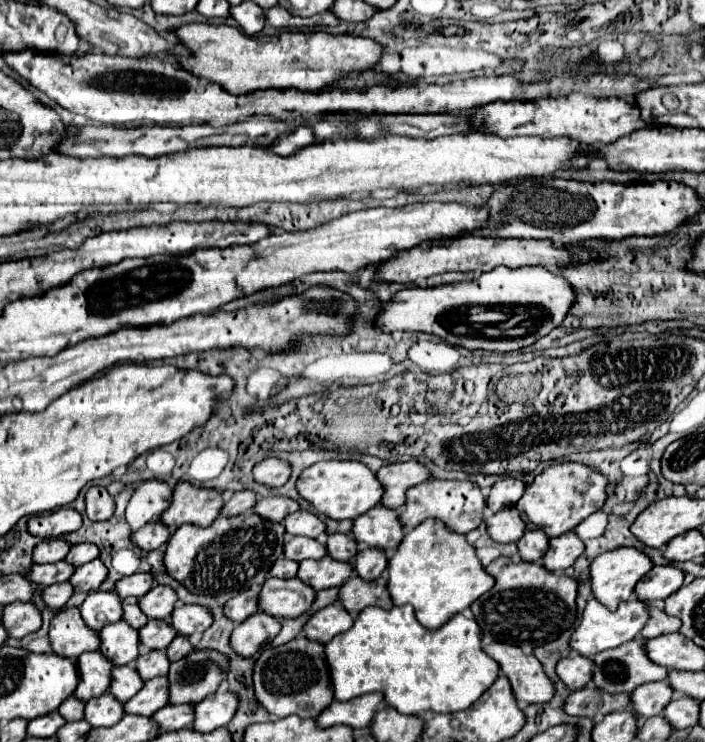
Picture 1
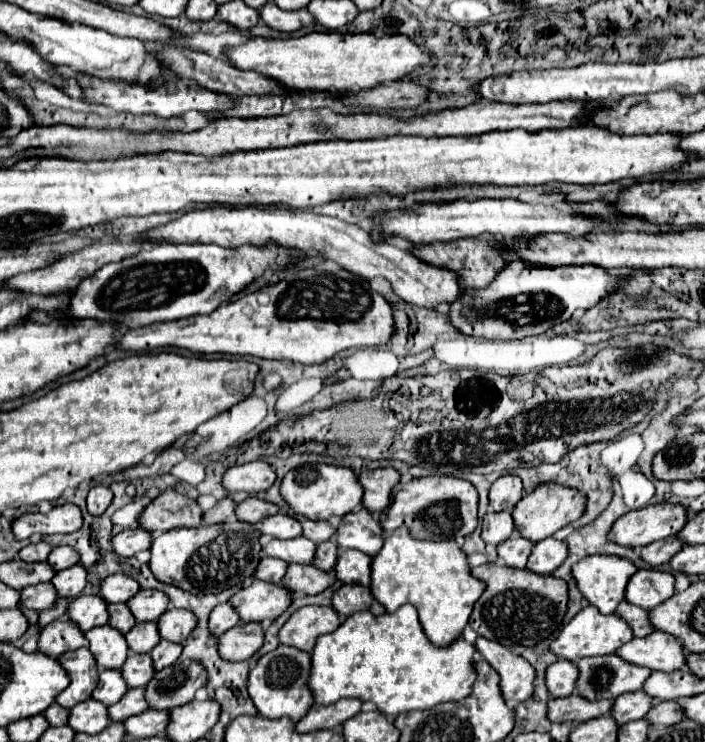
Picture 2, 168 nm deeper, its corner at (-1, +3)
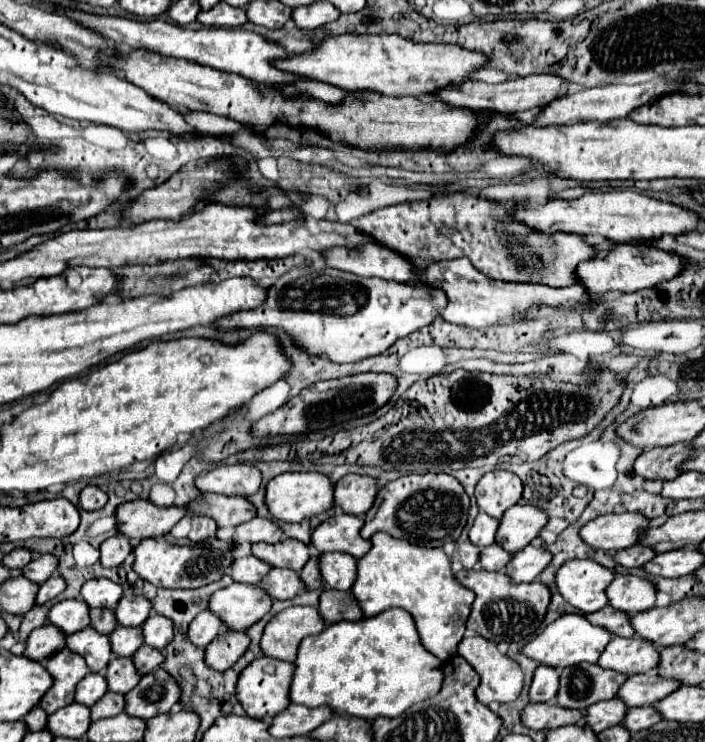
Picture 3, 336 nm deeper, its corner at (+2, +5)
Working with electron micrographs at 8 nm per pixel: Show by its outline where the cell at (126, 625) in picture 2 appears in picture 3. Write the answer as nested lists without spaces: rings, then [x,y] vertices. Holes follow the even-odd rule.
[[[90,610],[90,626],[100,634],[110,634],[116,628],[112,610]]]

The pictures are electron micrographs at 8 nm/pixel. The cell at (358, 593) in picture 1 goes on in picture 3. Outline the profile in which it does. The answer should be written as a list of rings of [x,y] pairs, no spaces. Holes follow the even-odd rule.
[[[324,590],[320,594],[320,606],[318,612],[324,620],[324,624],[334,624],[340,620],[362,620],[362,610],[358,608],[358,602],[350,592],[338,592],[338,590]]]

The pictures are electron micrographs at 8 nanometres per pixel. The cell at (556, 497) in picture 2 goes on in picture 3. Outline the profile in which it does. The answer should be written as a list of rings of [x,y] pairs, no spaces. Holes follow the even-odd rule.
[[[516,504],[504,512],[496,530],[496,542],[506,552],[514,554],[540,534],[542,524],[546,524],[546,516],[542,516],[538,508],[530,504]]]

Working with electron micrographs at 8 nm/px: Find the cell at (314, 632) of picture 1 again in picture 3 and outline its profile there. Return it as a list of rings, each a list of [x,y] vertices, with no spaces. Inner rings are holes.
[[[292,606],[276,614],[264,628],[260,650],[264,656],[294,662],[298,644],[310,634],[324,630],[324,622],[312,606]]]

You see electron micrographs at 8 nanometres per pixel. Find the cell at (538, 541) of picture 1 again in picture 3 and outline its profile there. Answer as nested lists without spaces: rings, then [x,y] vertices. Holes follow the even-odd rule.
[[[492,544],[488,548],[482,548],[480,552],[480,568],[488,570],[488,572],[502,572],[502,568],[508,564],[508,560],[512,558],[512,554],[508,554],[504,548],[500,548],[498,544]]]

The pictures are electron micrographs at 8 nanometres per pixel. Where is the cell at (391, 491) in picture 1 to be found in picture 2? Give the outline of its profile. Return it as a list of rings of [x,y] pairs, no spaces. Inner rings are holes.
[[[391,466],[361,472],[359,482],[365,488],[363,506],[371,512],[383,512],[391,504],[391,490],[399,480],[401,474]]]

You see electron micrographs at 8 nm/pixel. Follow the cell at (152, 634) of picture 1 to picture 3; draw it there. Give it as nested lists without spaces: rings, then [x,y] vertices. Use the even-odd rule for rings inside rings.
[[[116,628],[110,634],[112,654],[122,658],[130,658],[142,644],[142,628]]]

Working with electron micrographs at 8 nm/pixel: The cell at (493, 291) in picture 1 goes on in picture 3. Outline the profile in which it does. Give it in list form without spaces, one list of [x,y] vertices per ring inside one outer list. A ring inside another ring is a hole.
[[[620,244],[606,256],[596,256],[590,262],[582,262],[576,270],[580,284],[586,284],[590,292],[594,294],[606,294],[610,290],[620,290],[620,292],[636,292],[642,288],[656,286],[658,282],[672,280],[684,270],[686,260],[682,256],[676,256],[672,252],[666,252],[662,248],[650,248],[646,244]]]

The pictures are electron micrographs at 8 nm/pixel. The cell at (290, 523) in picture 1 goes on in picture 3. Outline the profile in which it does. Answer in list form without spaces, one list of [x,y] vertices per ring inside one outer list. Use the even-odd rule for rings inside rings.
[[[252,518],[240,526],[236,526],[236,532],[232,536],[234,544],[254,544],[254,542],[278,542],[282,538],[282,530],[276,522],[264,520],[264,518]]]

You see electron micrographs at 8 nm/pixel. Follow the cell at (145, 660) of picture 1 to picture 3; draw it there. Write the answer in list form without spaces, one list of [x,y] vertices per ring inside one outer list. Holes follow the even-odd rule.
[[[112,658],[106,670],[106,684],[110,692],[126,694],[134,684],[138,684],[140,676],[134,672],[134,664],[130,664],[130,658]]]

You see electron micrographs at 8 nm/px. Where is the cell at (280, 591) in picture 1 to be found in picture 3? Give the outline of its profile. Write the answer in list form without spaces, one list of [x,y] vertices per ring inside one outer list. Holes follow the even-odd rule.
[[[234,582],[228,588],[216,590],[208,600],[208,610],[216,614],[230,630],[248,630],[272,608],[272,600],[266,592],[258,592],[258,586]]]

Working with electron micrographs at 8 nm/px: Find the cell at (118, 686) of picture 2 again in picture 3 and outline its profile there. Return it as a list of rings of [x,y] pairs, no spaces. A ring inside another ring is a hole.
[[[88,674],[84,676],[78,686],[76,686],[76,694],[74,694],[74,702],[78,704],[86,704],[92,706],[94,702],[100,700],[100,696],[106,694],[106,680],[100,674]]]

